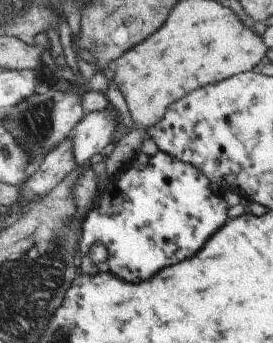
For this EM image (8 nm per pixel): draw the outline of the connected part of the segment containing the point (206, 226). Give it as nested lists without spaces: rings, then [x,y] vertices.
[[[139,150],[132,158],[97,193],[81,225],[79,250],[83,256],[92,245],[102,243],[108,249],[108,271],[118,275],[118,279],[138,283],[154,277],[154,271],[196,255],[226,225],[230,207],[221,194],[212,192],[208,177],[194,165],[163,151],[150,156]]]

